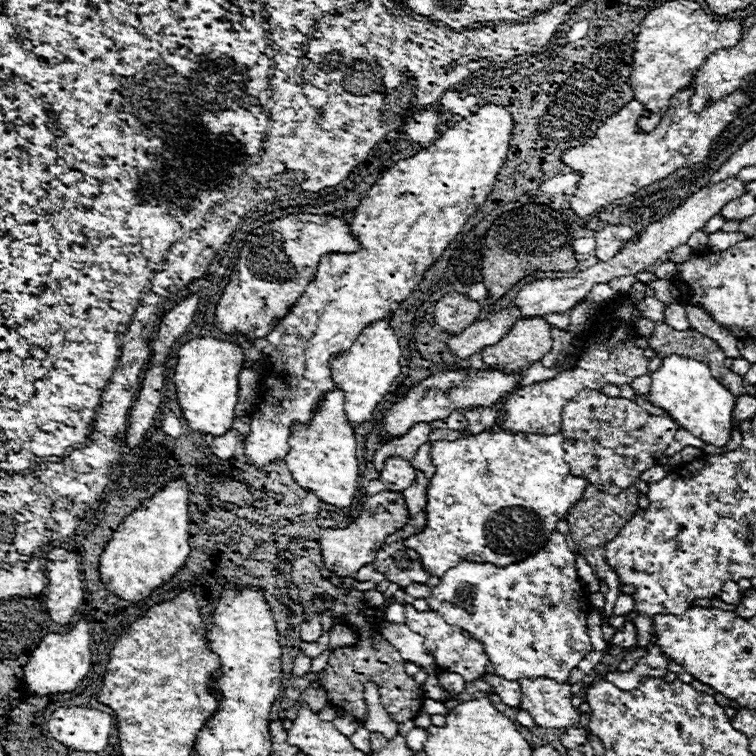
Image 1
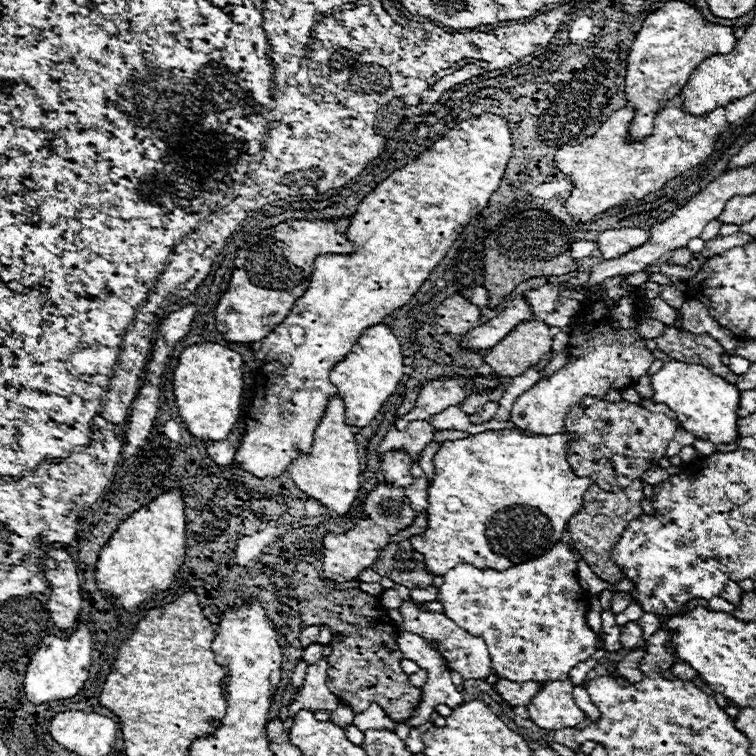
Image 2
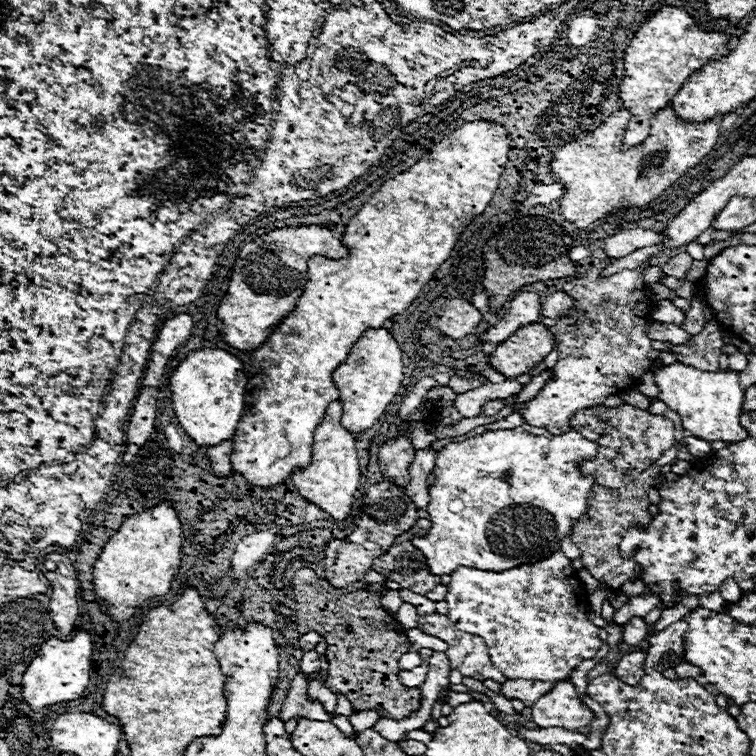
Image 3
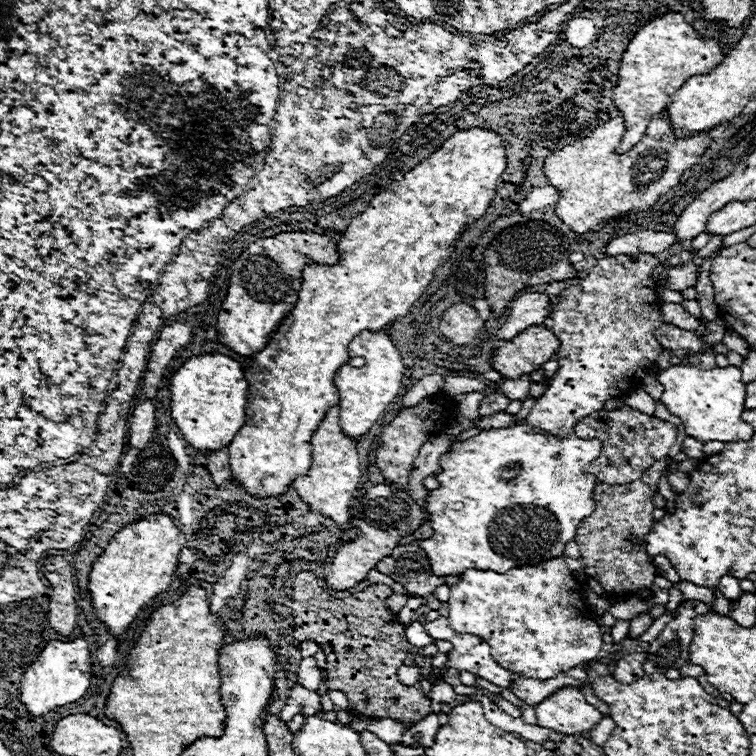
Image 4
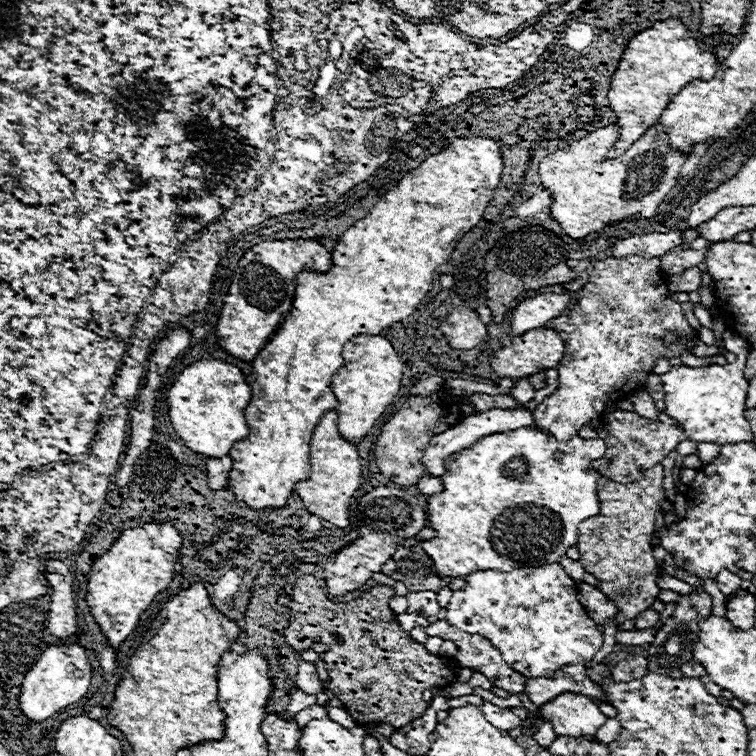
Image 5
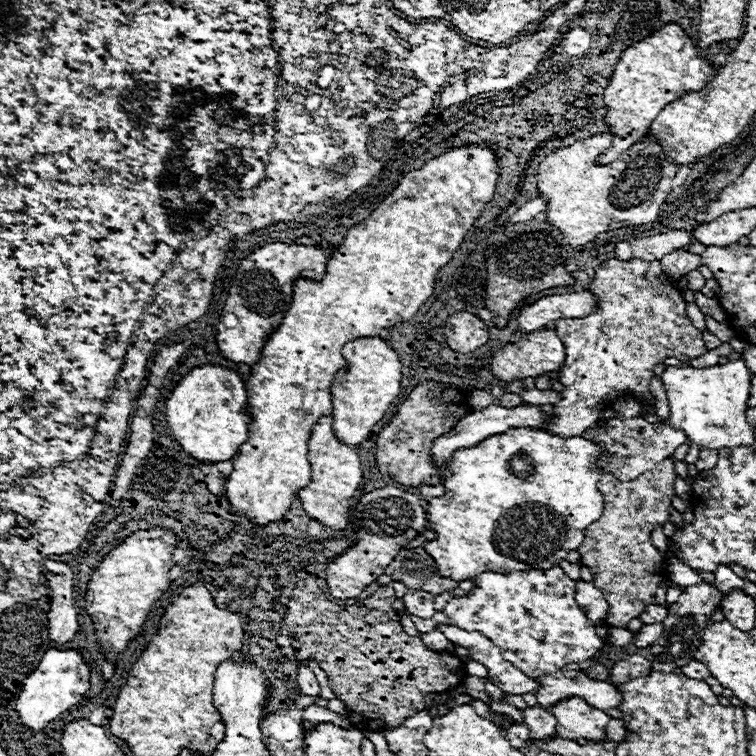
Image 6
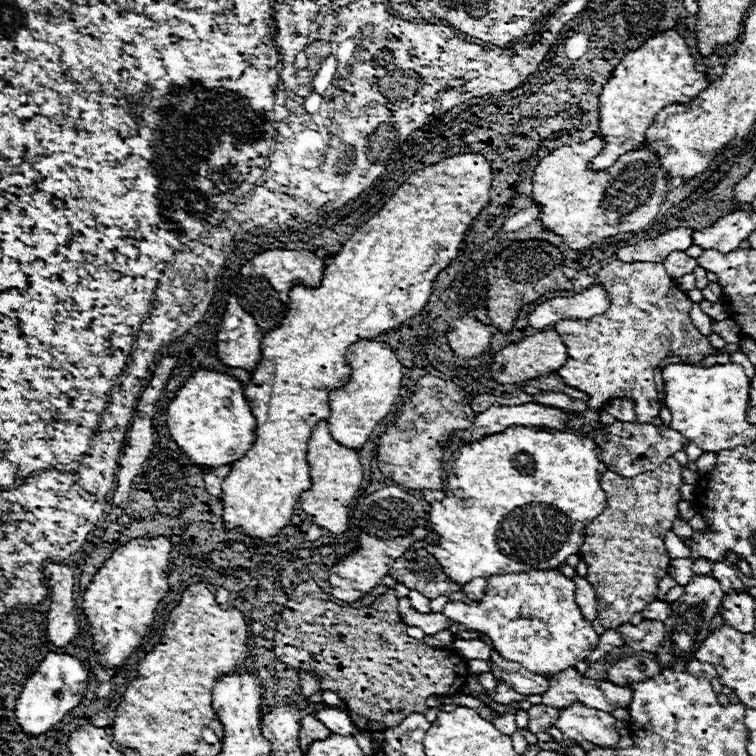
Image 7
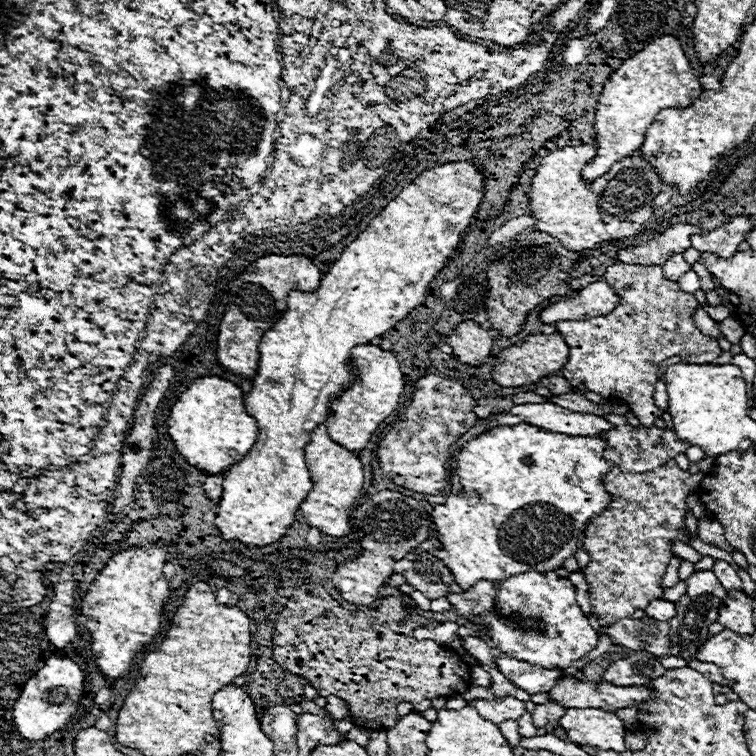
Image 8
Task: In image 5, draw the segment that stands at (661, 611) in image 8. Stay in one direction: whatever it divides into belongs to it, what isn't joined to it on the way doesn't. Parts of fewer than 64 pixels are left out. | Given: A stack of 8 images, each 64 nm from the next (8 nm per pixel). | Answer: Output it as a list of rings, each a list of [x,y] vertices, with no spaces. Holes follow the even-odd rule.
[[[648,608],[646,612],[640,612],[634,620],[636,620],[636,630],[646,630],[646,628],[652,628],[654,624],[658,624],[658,620],[660,620],[660,612]]]

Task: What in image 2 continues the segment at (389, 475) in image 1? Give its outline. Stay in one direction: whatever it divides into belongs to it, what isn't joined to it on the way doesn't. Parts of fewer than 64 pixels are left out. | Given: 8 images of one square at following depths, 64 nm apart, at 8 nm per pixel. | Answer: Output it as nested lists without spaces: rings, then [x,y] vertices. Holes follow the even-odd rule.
[[[404,450],[384,452],[382,460],[380,460],[380,470],[382,470],[384,482],[398,486],[398,488],[406,488],[414,482],[412,474],[410,474],[410,466],[412,466],[412,458]]]

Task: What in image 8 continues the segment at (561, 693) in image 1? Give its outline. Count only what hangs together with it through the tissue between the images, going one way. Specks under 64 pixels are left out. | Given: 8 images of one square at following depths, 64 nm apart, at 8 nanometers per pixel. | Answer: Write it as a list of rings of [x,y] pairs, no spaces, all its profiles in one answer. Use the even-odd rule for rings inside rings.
[[[568,708],[558,724],[568,732],[568,740],[576,744],[590,744],[598,750],[628,750],[624,744],[626,726],[616,712],[600,708]]]

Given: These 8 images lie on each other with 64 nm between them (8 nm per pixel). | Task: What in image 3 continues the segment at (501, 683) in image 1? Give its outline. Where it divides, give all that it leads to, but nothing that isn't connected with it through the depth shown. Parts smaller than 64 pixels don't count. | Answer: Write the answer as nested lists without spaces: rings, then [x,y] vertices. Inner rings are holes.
[[[506,680],[502,684],[502,694],[506,698],[518,698],[526,706],[532,706],[540,696],[550,692],[556,682],[542,682],[542,680]]]

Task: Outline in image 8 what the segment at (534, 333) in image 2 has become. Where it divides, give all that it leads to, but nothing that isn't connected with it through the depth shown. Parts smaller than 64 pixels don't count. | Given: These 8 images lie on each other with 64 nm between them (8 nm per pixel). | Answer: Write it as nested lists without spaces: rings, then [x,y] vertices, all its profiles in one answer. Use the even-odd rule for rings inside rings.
[[[542,332],[540,334],[530,334],[530,336],[526,336],[526,340],[520,346],[510,346],[496,356],[494,368],[492,368],[492,378],[502,388],[536,384],[538,380],[542,380],[542,378],[554,374],[556,370],[560,370],[568,360],[568,352],[570,352],[570,348],[558,332],[554,332],[554,334],[542,334]]]

